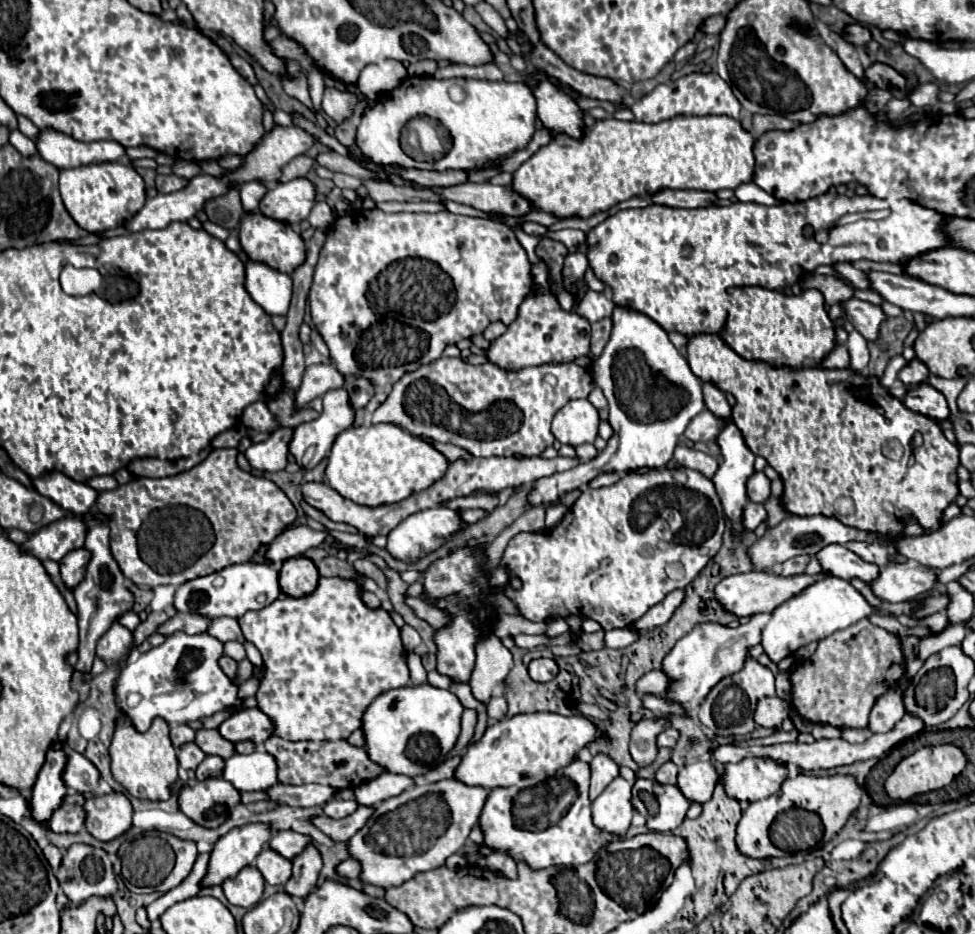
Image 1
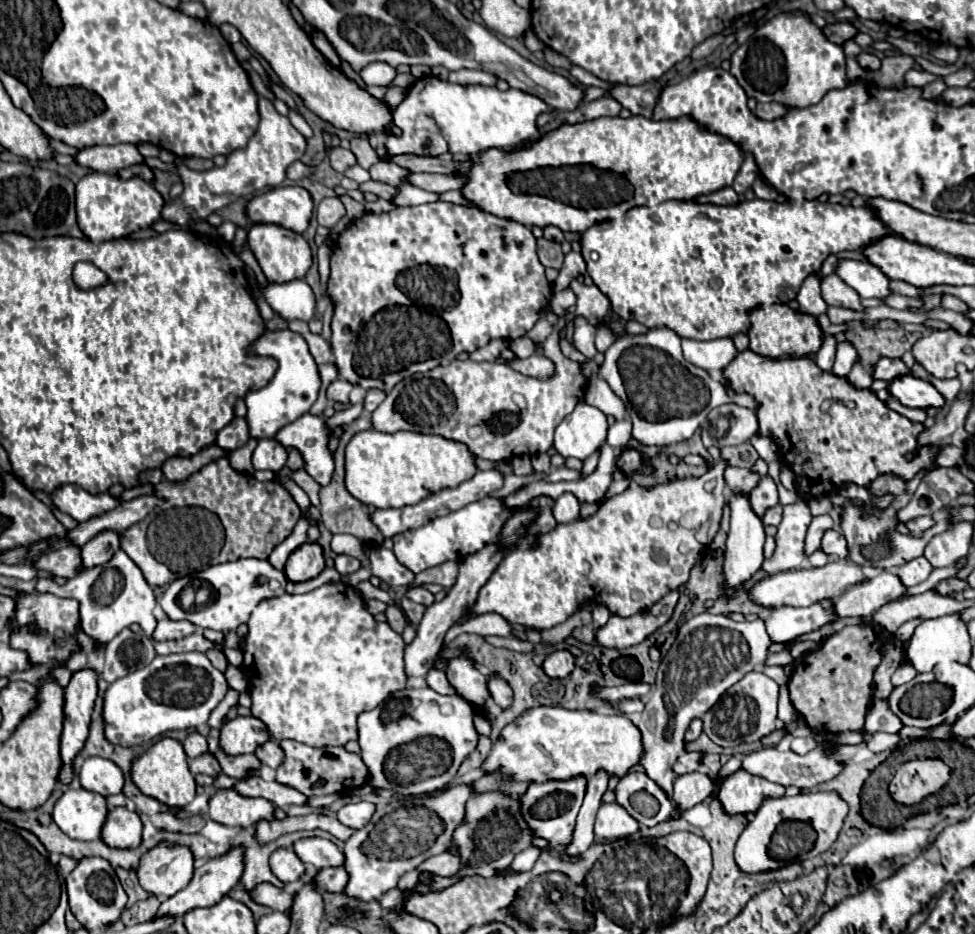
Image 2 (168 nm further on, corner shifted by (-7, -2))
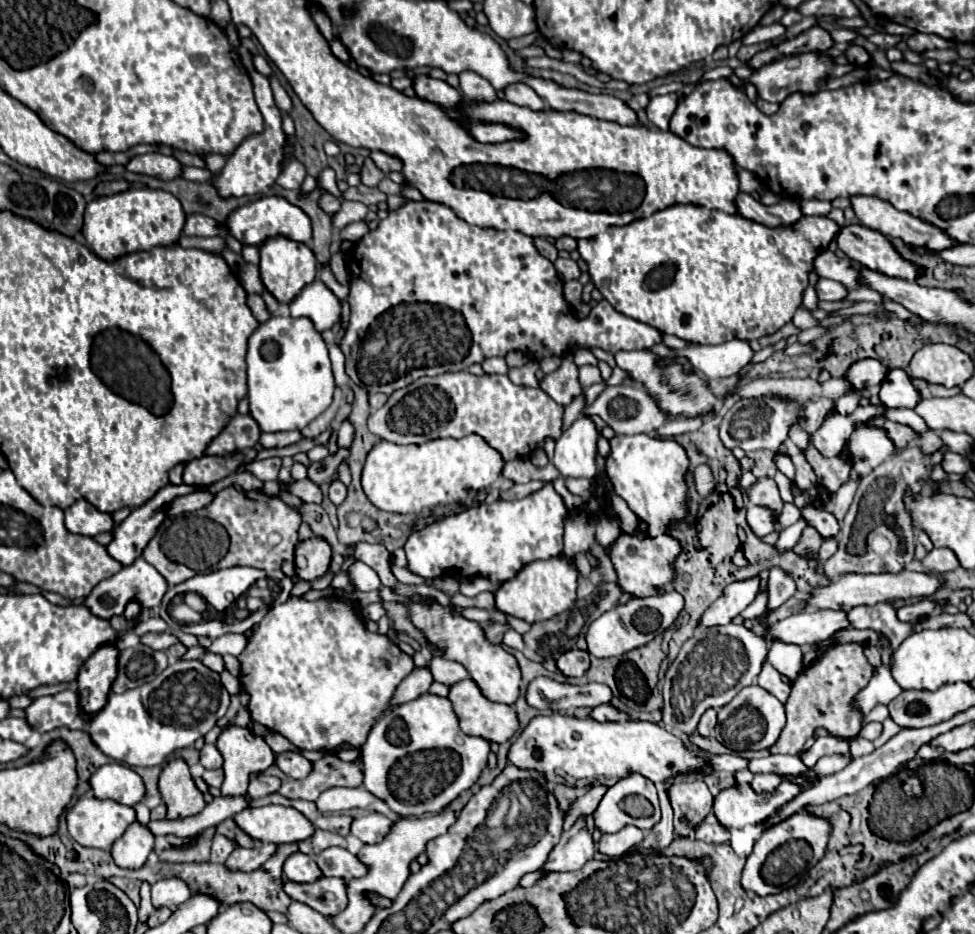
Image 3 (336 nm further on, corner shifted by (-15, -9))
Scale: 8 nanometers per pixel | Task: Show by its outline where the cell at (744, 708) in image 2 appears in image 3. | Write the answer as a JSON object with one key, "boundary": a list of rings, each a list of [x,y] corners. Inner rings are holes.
{"boundary":[[[752,684],[752,686],[742,688],[730,704],[718,710],[718,724],[712,730],[712,736],[734,752],[764,750],[764,748],[770,748],[778,740],[784,724],[786,724],[784,704],[762,686]]]}

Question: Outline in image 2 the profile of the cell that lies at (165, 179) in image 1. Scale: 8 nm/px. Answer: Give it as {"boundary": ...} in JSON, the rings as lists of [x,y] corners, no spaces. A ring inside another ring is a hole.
{"boundary":[[[132,165],[132,167],[126,167],[126,169],[118,171],[118,175],[120,175],[120,177],[124,177],[124,179],[140,177],[140,179],[144,179],[144,181],[148,181],[148,183],[152,183],[152,181],[154,181],[152,169],[150,169],[148,165]]]}

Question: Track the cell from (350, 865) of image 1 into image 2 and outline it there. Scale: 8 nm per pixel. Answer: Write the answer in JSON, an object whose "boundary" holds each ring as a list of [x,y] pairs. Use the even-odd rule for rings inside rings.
{"boundary":[[[328,867],[328,869],[320,869],[312,883],[316,885],[318,891],[328,891],[328,893],[340,893],[344,891],[346,883],[348,883],[348,873],[344,867]]]}

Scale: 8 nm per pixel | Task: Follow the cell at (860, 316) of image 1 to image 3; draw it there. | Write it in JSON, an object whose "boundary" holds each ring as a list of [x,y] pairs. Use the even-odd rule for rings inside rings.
{"boundary":[[[824,278],[818,280],[816,292],[818,292],[818,298],[824,300],[824,302],[840,302],[840,300],[844,300],[848,296],[848,290],[840,282],[824,280]]]}

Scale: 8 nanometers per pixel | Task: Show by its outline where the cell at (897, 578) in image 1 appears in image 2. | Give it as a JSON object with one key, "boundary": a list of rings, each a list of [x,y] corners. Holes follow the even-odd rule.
{"boundary":[[[888,571],[854,585],[842,597],[836,599],[836,617],[868,617],[888,601],[906,593],[900,579]]]}

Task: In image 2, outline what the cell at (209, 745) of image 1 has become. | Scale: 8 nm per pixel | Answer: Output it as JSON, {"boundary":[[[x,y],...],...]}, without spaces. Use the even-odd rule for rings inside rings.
{"boundary":[[[218,749],[216,759],[218,759],[222,771],[224,771],[228,777],[234,777],[234,779],[244,779],[244,777],[248,777],[246,769],[250,769],[250,771],[262,769],[262,763],[258,761],[256,755],[238,755],[238,757],[232,757],[232,755],[226,755],[222,749]]]}

